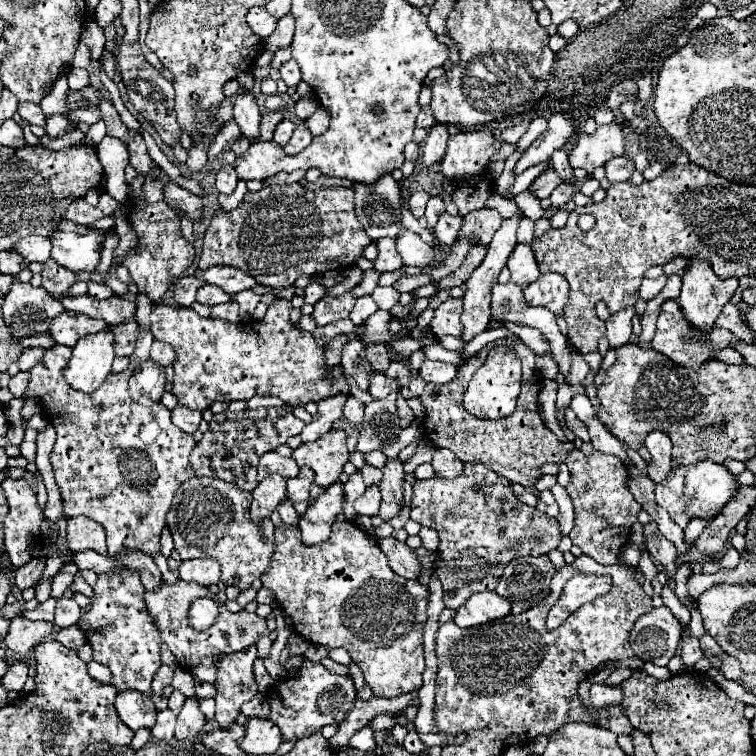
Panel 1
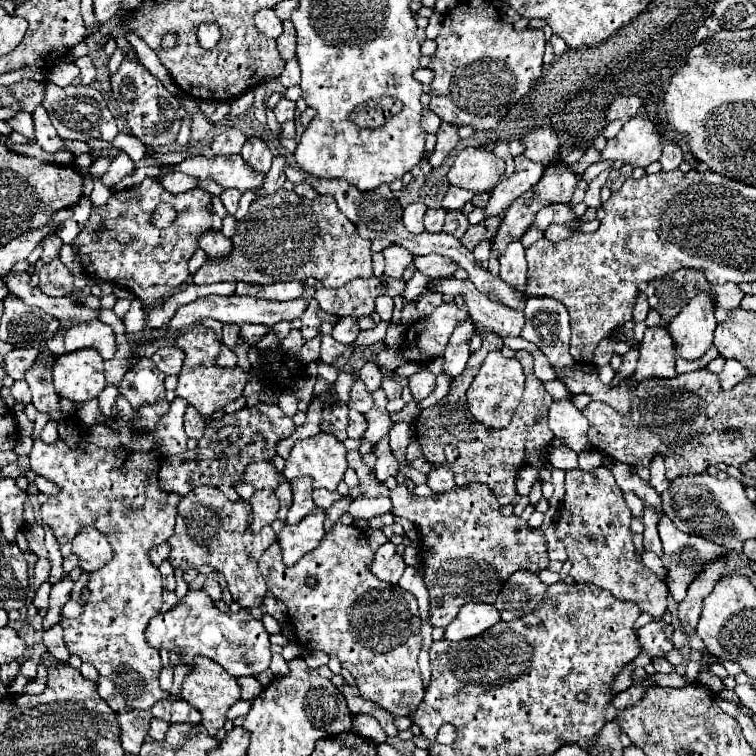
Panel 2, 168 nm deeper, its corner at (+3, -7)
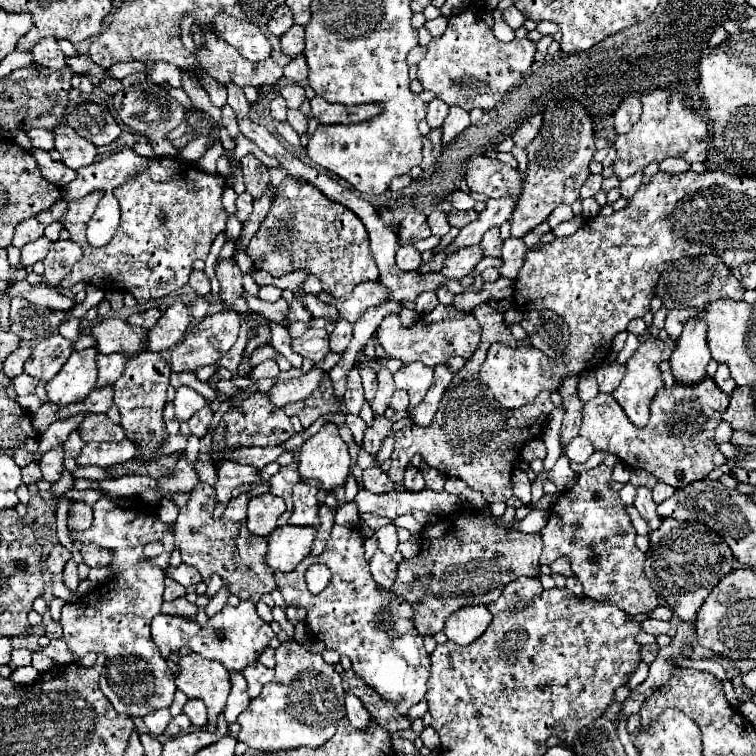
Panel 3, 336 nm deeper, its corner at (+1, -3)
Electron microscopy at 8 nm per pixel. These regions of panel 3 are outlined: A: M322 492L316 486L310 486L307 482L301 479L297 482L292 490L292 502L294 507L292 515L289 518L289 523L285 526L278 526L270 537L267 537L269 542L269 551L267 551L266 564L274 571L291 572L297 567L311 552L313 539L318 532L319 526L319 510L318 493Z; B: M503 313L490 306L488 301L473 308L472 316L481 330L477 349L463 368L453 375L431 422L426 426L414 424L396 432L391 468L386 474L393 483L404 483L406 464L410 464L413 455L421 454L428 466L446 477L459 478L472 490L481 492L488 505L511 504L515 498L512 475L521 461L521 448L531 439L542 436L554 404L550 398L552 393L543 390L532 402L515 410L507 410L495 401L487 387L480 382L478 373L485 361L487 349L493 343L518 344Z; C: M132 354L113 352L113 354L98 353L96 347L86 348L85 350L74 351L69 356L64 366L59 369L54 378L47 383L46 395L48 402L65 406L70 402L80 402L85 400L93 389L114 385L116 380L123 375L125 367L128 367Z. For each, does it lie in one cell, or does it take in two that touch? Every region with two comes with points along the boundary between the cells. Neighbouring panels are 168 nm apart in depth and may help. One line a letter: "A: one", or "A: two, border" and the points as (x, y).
A: two, border (288, 524), (315, 525), (317, 527)
B: one
C: two, border (98, 353), (96, 355), (96, 387)

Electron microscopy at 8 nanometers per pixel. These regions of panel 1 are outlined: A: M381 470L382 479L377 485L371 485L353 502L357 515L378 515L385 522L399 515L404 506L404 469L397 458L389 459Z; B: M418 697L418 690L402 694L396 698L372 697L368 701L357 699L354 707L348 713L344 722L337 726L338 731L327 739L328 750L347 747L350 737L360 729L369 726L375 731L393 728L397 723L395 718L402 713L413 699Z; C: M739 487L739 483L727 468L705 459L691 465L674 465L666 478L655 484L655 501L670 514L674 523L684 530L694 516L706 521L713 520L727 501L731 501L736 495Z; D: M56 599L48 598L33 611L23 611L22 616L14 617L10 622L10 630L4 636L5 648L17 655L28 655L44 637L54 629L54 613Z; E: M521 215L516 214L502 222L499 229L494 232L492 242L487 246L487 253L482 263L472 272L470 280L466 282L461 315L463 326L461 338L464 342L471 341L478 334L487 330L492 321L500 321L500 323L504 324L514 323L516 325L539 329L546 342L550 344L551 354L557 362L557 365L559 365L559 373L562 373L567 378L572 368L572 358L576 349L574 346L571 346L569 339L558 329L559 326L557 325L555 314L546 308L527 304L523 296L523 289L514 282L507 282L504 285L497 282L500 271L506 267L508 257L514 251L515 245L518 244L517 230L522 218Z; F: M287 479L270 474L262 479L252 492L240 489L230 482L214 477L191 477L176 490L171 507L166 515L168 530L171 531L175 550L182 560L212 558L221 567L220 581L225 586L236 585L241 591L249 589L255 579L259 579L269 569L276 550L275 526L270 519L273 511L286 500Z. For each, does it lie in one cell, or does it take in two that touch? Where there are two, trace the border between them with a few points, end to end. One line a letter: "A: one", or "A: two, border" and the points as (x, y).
A: two, border (377, 486), (380, 492), (377, 514)
B: two, border (397, 713), (389, 711), (377, 714), (368, 725)
C: one
D: two, border (22, 616), (33, 620), (49, 620), (52, 622)
E: two, border (496, 281), (490, 288), (489, 308), (492, 320)
F: two, border (251, 492), (250, 517), (255, 522), (266, 518), (269, 519)

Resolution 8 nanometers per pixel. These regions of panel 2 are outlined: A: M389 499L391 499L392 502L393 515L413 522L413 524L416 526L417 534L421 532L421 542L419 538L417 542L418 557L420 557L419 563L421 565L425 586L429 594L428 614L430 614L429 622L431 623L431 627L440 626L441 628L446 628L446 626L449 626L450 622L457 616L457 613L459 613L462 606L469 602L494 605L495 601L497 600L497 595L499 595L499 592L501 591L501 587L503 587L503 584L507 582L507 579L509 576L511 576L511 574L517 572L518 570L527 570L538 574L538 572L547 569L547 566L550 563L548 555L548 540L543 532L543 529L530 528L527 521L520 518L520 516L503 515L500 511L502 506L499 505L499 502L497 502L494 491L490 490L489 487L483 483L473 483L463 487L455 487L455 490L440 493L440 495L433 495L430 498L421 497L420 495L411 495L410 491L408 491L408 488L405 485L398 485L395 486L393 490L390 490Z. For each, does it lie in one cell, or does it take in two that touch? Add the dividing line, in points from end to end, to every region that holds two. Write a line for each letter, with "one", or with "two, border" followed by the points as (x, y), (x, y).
A: one

